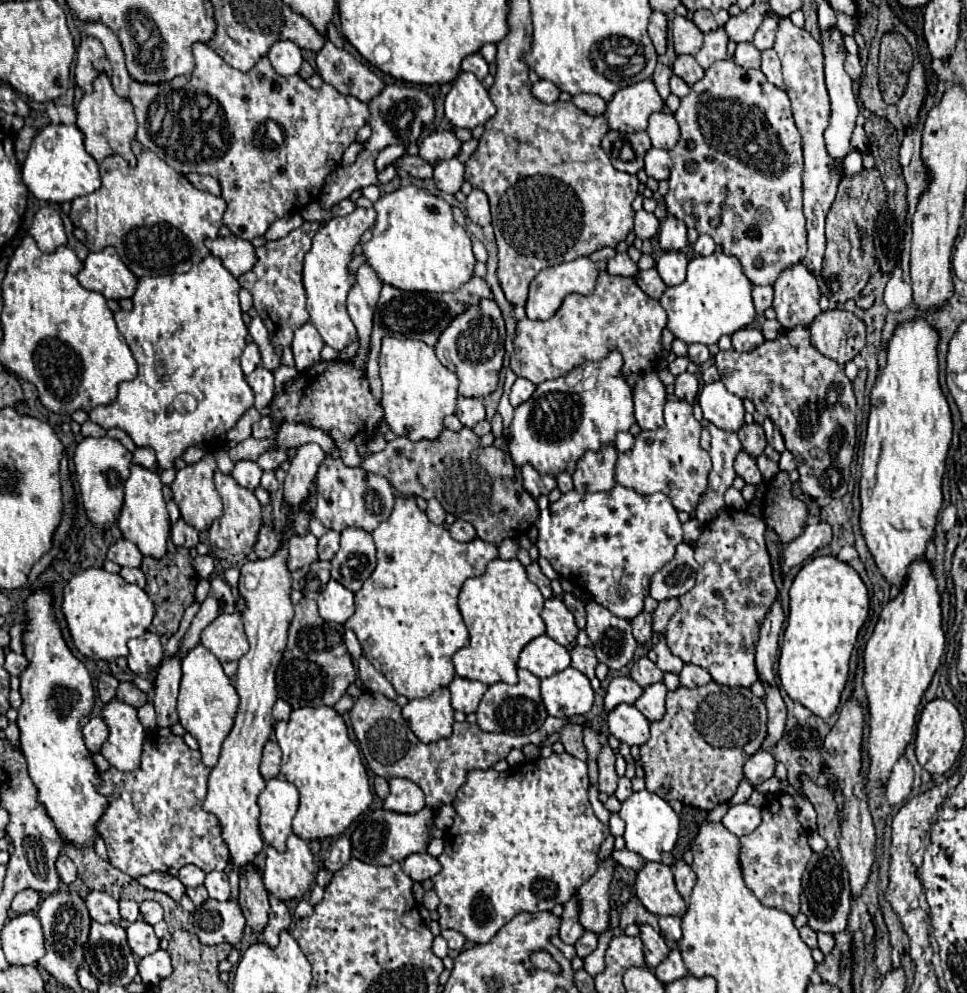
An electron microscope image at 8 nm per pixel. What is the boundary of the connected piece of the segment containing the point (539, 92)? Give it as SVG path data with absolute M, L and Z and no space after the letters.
M538 80L536 84L532 84L532 96L538 98L540 102L544 102L544 104L552 104L552 102L558 100L560 90L548 80Z

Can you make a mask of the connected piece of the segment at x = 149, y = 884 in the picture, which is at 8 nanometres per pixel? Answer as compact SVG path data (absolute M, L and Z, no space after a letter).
M152 872L144 878L138 878L138 882L144 886L144 888L150 888L150 890L160 890L164 894L168 894L172 900L180 902L180 898L184 896L186 888L184 884L176 878L176 876L170 876L168 872Z

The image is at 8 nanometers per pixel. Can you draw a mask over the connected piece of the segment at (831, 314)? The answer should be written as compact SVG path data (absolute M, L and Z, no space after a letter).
M846 310L820 312L810 324L812 344L828 358L846 364L866 344L866 324Z

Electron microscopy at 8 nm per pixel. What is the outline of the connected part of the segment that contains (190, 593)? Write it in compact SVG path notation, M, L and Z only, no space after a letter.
M178 548L176 554L168 554L162 560L142 558L142 566L140 568L146 574L144 592L154 602L154 608L156 608L154 620L148 626L148 630L158 634L158 636L176 634L184 610L194 602L194 590L196 590L196 584L198 584L198 574L194 570L194 564L192 564L192 558L188 554L188 548Z

